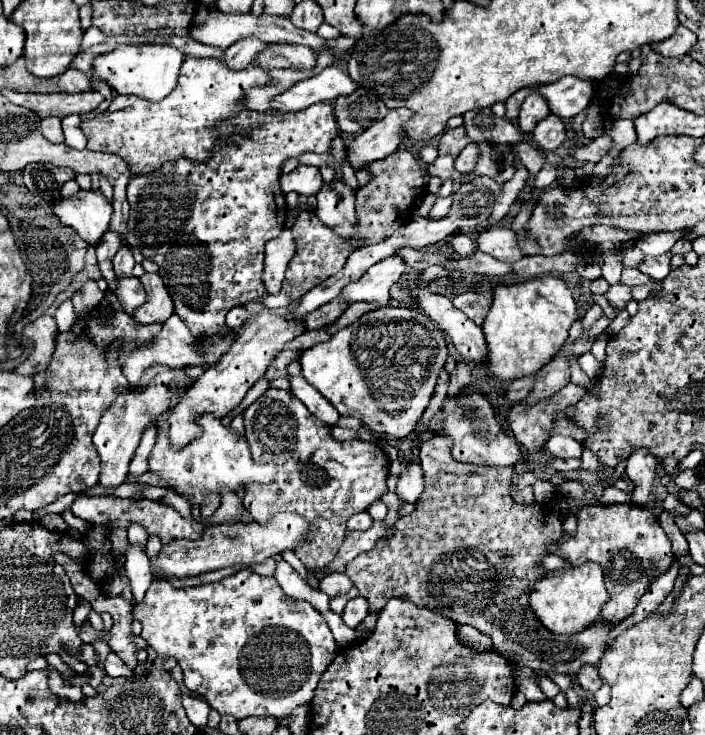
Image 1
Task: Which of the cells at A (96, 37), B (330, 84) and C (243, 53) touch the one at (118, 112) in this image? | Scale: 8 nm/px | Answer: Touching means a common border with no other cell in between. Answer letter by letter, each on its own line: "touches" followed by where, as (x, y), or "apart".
A: apart
B: touches (276, 109)
C: touches (233, 68)

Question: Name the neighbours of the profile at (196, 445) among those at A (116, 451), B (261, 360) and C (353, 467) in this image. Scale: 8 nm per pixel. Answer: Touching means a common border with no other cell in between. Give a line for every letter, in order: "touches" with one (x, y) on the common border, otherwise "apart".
A: touches (169, 400)
B: touches (194, 422)
C: touches (260, 461)

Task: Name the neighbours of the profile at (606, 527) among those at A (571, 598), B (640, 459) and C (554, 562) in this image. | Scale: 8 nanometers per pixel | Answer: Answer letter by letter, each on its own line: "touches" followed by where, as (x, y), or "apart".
A: touches (603, 581)
B: touches (638, 504)
C: touches (563, 557)

